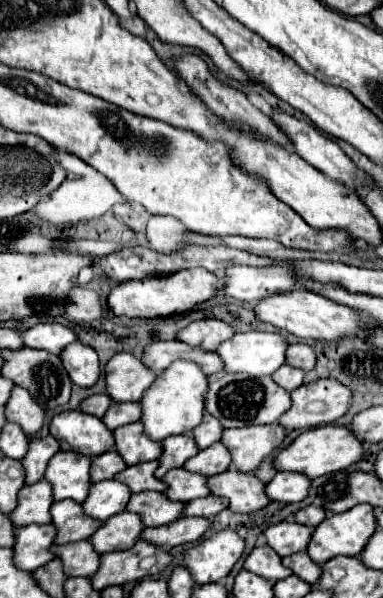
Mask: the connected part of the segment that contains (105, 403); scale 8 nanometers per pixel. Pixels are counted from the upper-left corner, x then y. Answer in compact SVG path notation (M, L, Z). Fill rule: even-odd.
M103 393L103 395L91 395L87 399L81 401L79 405L79 411L87 413L87 415L95 415L95 417L103 417L105 415L105 409L111 405L113 401Z

